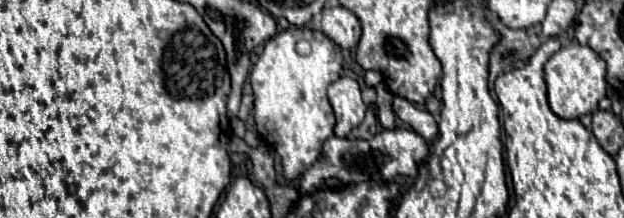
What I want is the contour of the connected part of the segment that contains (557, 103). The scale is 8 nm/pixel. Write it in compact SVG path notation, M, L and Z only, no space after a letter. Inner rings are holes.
M577 42L565 44L557 54L553 54L545 64L545 82L549 94L549 106L559 118L581 118L585 114L593 114L597 110L599 100L607 92L605 80L605 60L593 52L589 46L581 46Z

